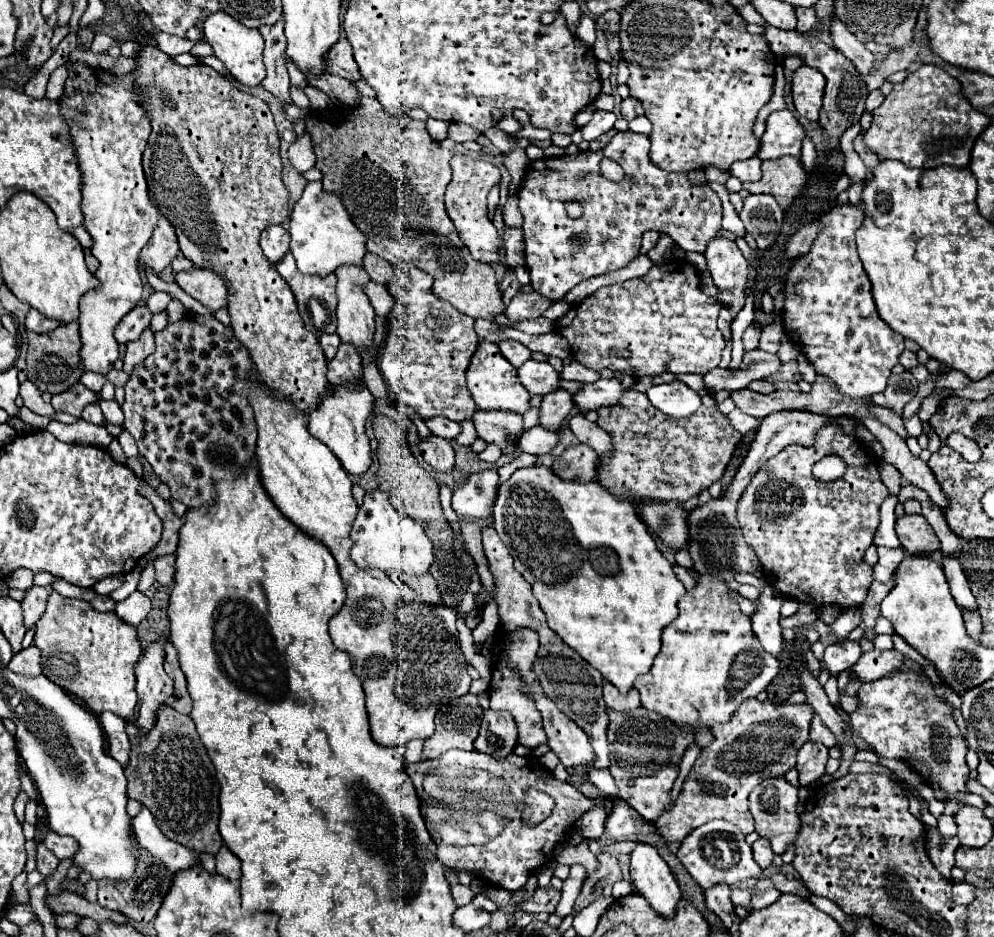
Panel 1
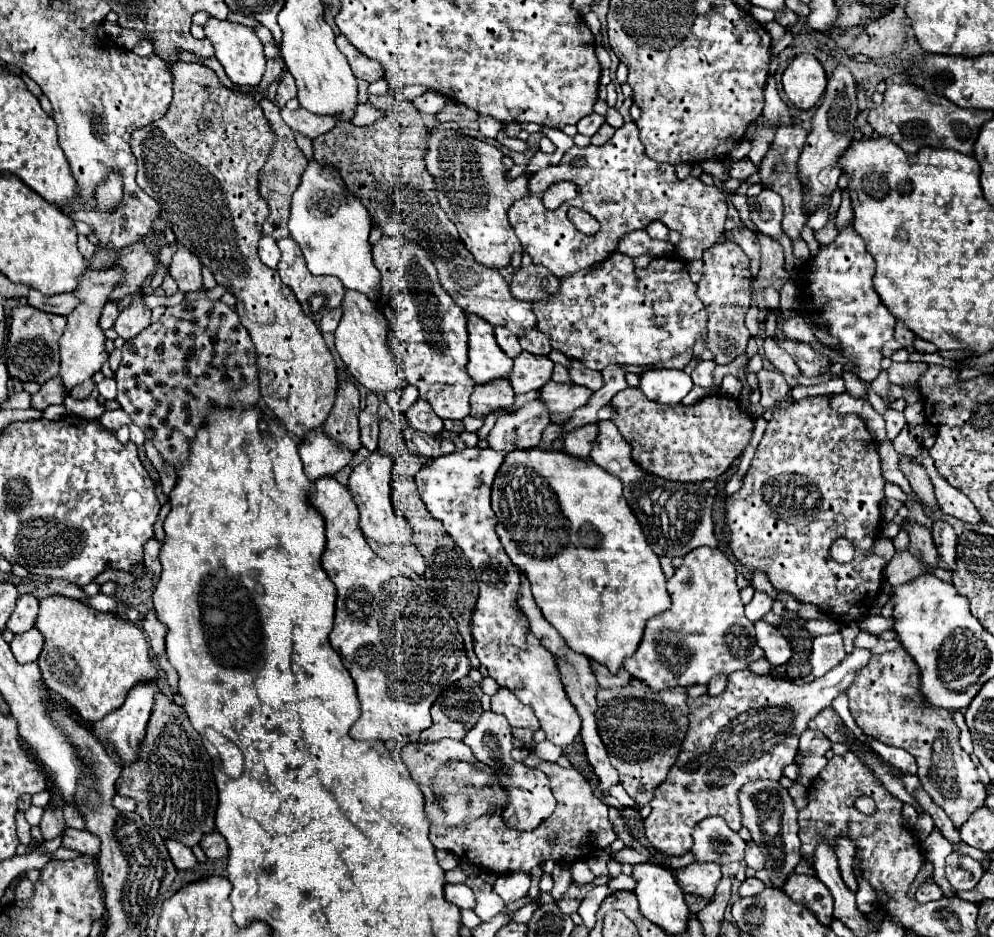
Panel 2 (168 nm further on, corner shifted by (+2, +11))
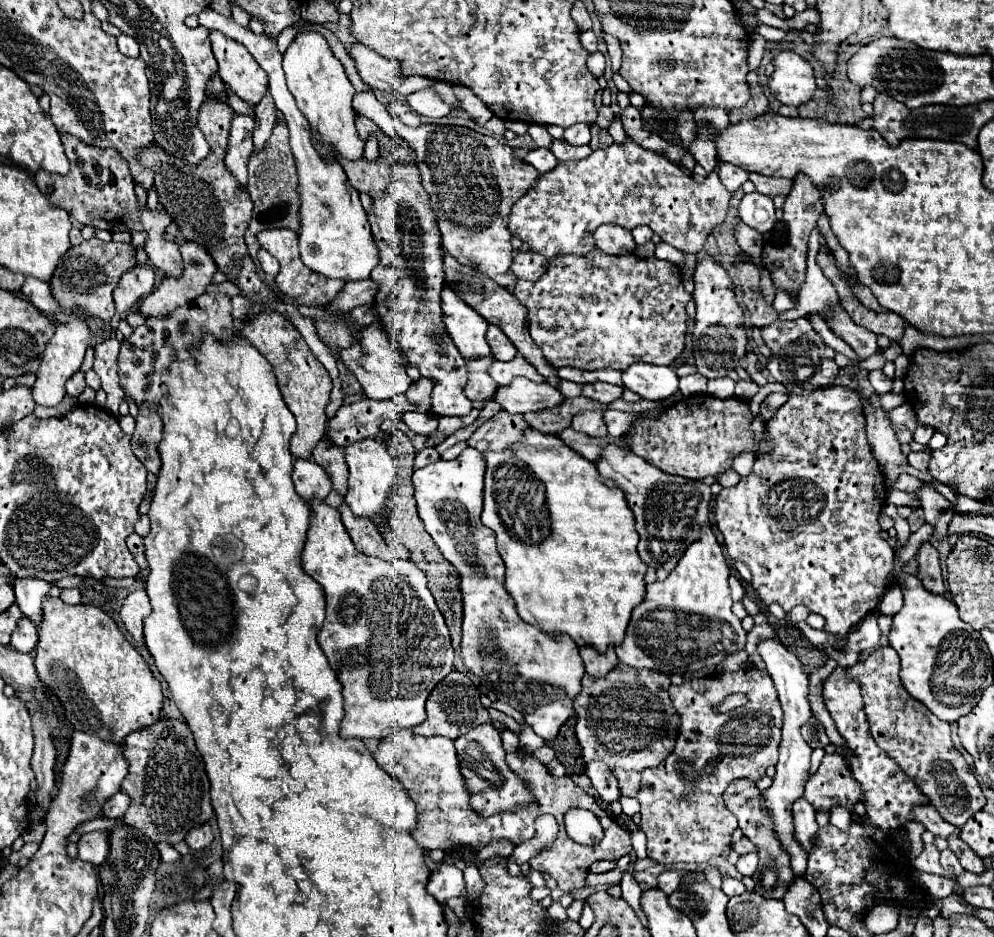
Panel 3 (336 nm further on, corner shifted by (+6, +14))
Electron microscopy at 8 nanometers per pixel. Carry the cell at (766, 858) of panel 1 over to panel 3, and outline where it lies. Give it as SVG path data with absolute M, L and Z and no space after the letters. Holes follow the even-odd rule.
M749 853L749 855L741 855L737 861L737 871L743 877L751 877L757 869L757 853Z

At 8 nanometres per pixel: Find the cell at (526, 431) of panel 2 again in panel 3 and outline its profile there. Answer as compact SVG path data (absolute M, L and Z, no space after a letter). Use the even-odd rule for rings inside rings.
M499 411L495 417L485 421L469 439L467 445L485 453L485 451L503 451L507 445L523 439L523 429L527 423L521 415L509 415Z

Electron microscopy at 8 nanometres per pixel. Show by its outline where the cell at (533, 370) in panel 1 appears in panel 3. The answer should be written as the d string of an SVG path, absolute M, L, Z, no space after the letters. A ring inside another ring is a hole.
M517 355L513 361L507 361L507 363L503 363L503 361L493 361L493 365L491 365L491 369L489 369L489 375L491 375L491 379L497 383L497 385L509 385L515 377L527 377L527 379L531 379L531 381L535 381L535 383L539 383L539 381L545 381L539 373L537 373L537 369L531 365L531 363L527 363L521 355Z

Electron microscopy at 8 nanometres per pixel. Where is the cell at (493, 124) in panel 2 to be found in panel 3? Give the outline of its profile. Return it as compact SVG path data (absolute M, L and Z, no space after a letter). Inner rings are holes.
M455 85L453 91L455 91L455 95L459 97L461 107L463 107L465 111L469 111L471 117L473 117L479 125L485 125L485 123L493 117L493 113L487 109L487 105L485 105L479 97L475 97L475 95L471 93L471 89L463 89L463 87L457 87L457 85Z

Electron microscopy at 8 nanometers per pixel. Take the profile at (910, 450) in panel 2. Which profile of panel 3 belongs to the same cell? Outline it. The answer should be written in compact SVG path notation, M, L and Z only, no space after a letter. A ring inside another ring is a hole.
M923 449L923 451L917 451L917 453L909 453L907 461L913 469L919 469L919 471L927 471L927 465L929 465L929 459L931 459L931 449Z

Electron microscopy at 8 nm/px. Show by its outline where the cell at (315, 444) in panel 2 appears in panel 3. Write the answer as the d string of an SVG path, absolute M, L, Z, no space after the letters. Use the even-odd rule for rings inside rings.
M295 459L293 485L299 497L309 501L309 505L313 499L325 499L331 491L329 475L311 459Z

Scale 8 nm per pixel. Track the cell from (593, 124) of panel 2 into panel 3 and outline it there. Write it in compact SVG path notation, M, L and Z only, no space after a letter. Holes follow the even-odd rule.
M585 123L571 125L569 129L565 129L563 139L565 139L569 145L587 145L587 143L589 143L589 139L591 139L589 125L585 125Z

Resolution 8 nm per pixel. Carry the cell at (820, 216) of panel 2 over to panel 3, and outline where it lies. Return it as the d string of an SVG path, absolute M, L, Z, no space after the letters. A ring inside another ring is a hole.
M757 191L745 195L739 203L739 217L745 225L757 229L759 233L769 233L777 221L773 199Z

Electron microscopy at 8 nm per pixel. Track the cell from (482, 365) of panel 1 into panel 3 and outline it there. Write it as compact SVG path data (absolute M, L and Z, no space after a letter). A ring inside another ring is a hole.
M447 283L443 285L441 293L441 309L443 309L443 321L445 329L451 335L455 347L465 359L475 357L491 357L491 349L487 347L485 333L487 333L487 321L475 313L453 289L447 289Z

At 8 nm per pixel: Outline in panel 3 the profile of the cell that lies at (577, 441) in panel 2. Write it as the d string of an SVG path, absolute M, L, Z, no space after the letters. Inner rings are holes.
M583 411L573 417L575 431L593 435L593 437L605 437L607 435L607 425L603 421L603 411Z

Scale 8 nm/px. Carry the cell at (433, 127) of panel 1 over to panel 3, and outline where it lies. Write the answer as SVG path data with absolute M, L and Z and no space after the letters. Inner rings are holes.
M431 87L427 89L421 89L421 91L415 91L407 97L407 103L409 107L423 115L423 117L431 117L431 119L437 119L437 117L445 117L449 115L451 107L445 107L445 101L439 97L439 93Z

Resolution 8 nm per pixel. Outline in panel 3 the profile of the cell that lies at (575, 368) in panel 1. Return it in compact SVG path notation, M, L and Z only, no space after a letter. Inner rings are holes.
M589 383L583 385L583 395L591 397L593 401L599 401L601 405L609 405L613 401L617 401L621 397L623 389L617 385L609 385L609 383Z

